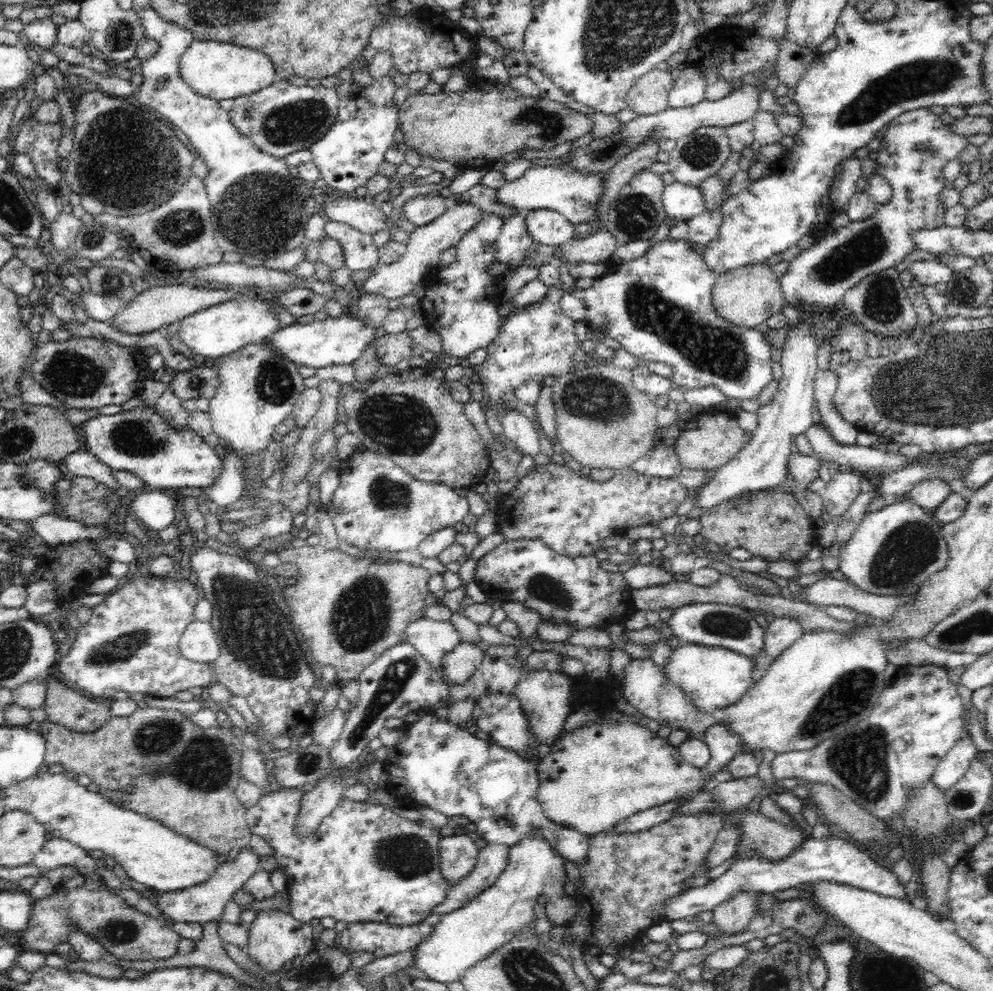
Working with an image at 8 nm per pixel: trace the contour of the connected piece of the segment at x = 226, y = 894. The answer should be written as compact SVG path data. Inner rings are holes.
M248 844L240 849L233 862L222 863L208 881L174 892L156 891L156 898L151 902L174 921L200 922L202 925L214 920L220 921L226 904L232 901L234 892L242 889L242 885L261 870L260 862L263 859L264 857L260 857Z

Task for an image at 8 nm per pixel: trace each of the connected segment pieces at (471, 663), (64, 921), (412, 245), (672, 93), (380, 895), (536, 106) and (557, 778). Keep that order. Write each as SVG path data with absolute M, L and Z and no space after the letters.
M462 640L446 657L443 657L440 672L448 683L466 682L482 663L485 652L477 643Z
M85 878L84 884L80 887L74 889L59 888L58 891L55 888L53 891L49 891L46 898L33 901L31 915L24 932L22 949L53 954L60 942L68 940L68 934L70 934L72 926L79 928L86 934L91 934L94 940L97 940L106 951L113 954L117 959L122 958L122 960L162 960L163 958L173 957L178 953L178 942L182 938L164 920L138 911L127 904L118 894L102 888L100 881Z
M462 201L447 207L445 212L431 223L415 228L410 235L406 253L400 260L391 264L374 266L372 268L374 272L368 276L367 280L359 284L360 289L366 293L383 296L388 300L399 299L412 293L414 286L422 283L427 273L438 267L441 254L448 248L455 248L463 235L482 218L483 213L478 205L470 201Z
M688 66L688 70L682 70L675 75L675 81L668 93L669 107L681 109L696 106L696 104L704 101L707 81L701 72Z
M309 787L275 788L266 791L246 811L246 820L252 834L262 836L274 850L276 860L290 876L288 891L291 896L291 915L310 924L314 918L334 918L344 922L386 923L412 926L424 922L432 909L447 897L446 879L439 869L440 836L429 824L412 821L396 815L394 809L382 805L371 795L364 802L344 799L310 835L297 834L297 814L301 800Z
M482 78L457 92L414 93L399 107L398 123L404 144L422 157L444 160L462 170L491 168L502 156L524 150L547 151L584 137L594 128L588 116L541 98L530 98L509 84L488 83Z
M590 722L575 730L562 732L551 745L550 752L539 762L538 776L537 799L543 813L550 821L585 835L609 830L633 814L663 805L676 798L696 795L702 788L705 790L706 785L710 790L715 784L714 780L708 782L708 775L704 769L690 766L690 763L680 756L677 747L672 746L667 738L656 736L654 732L638 726L636 722L626 724Z

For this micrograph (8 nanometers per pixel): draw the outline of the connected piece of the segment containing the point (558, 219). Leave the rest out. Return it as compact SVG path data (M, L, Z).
M538 209L523 212L533 241L555 248L574 239L575 224L555 210Z

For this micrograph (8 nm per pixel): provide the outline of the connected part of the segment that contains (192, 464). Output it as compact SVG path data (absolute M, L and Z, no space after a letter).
M153 402L114 415L98 415L83 422L79 430L84 439L81 450L93 454L114 471L132 472L152 488L169 492L179 488L205 489L222 472L222 460L214 456L214 450L204 442L198 444L198 436L187 426L173 427L164 414L153 409Z

